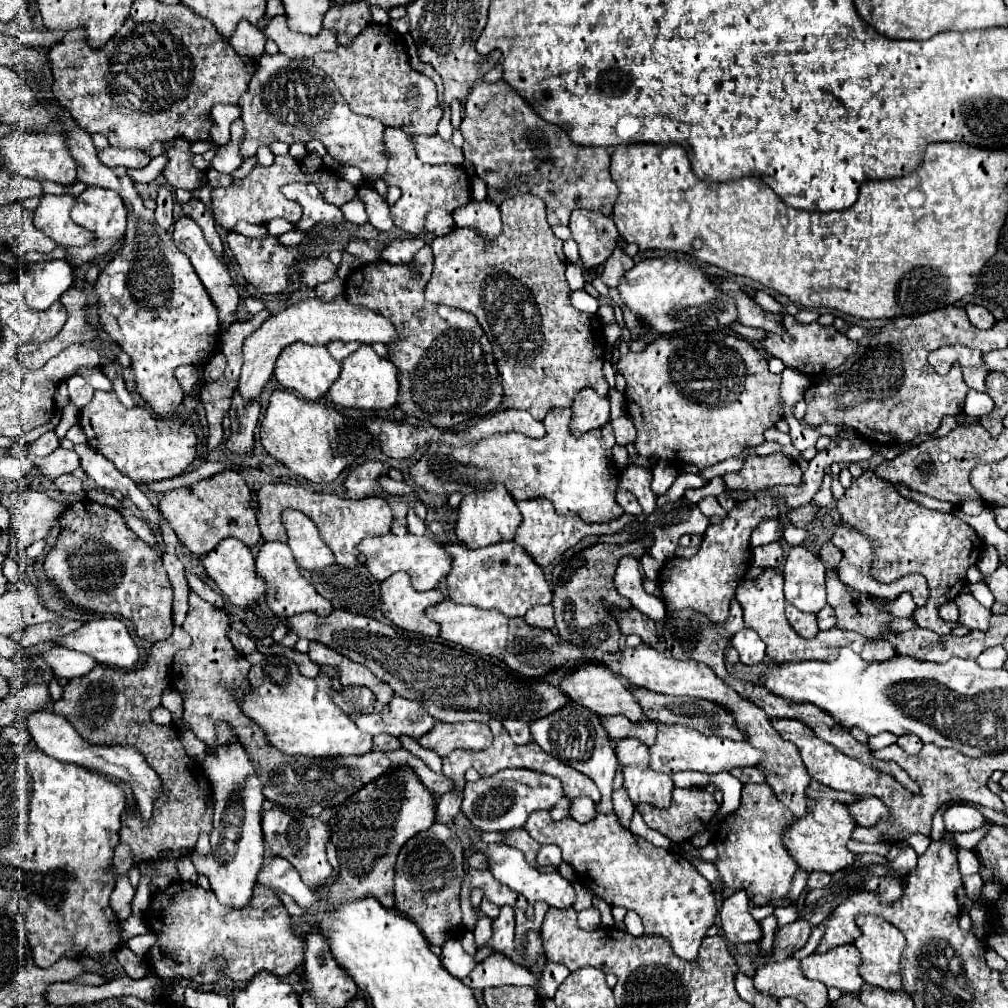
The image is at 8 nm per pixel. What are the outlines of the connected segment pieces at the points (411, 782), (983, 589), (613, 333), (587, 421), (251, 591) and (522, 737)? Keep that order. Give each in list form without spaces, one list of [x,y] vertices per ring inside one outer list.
[[[402,765],[398,769],[388,771],[386,775],[380,775],[378,779],[364,785],[354,795],[350,795],[344,803],[332,807],[332,817],[328,825],[332,831],[332,843],[338,851],[338,861],[340,861],[338,883],[334,883],[334,887],[338,887],[338,895],[334,895],[334,899],[362,899],[362,895],[370,895],[370,897],[376,897],[384,907],[392,909],[394,907],[392,877],[394,877],[394,865],[396,865],[400,847],[410,837],[430,829],[434,823],[434,813],[436,813],[436,795],[424,787],[420,777],[408,765]]]
[[[972,583],[972,585],[968,585],[970,587],[970,593],[984,605],[984,607],[992,607],[994,605],[994,595],[992,595],[992,591],[984,585],[984,583]]]
[[[616,322],[612,323],[612,325],[604,325],[602,327],[602,333],[608,345],[613,345],[620,337],[622,337],[621,328]]]
[[[582,389],[572,403],[572,431],[582,435],[586,429],[604,427],[610,421],[610,403],[592,389]]]
[[[230,537],[224,539],[214,551],[210,551],[204,557],[206,563],[206,575],[220,587],[220,591],[240,609],[250,609],[252,603],[260,603],[260,599],[266,595],[266,581],[258,575],[254,565],[254,555],[248,545],[242,541]]]
[[[504,719],[502,723],[504,723],[504,727],[508,729],[508,733],[510,733],[510,737],[514,739],[514,743],[524,745],[524,743],[530,743],[530,741],[532,741],[530,723],[520,721],[520,719]]]

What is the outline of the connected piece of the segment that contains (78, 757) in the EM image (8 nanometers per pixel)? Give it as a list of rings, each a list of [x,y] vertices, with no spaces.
[[[38,711],[34,715],[26,717],[26,727],[34,739],[34,743],[50,757],[64,761],[64,763],[74,763],[80,767],[86,767],[90,771],[96,771],[100,775],[106,777],[114,777],[120,779],[126,787],[132,789],[134,799],[136,799],[136,809],[140,813],[140,819],[144,823],[148,823],[152,819],[152,807],[154,801],[158,797],[162,797],[164,787],[162,787],[162,779],[158,777],[158,773],[154,773],[152,767],[148,767],[146,759],[142,757],[142,753],[130,745],[94,745],[90,741],[86,741],[66,719],[50,713],[50,711]]]

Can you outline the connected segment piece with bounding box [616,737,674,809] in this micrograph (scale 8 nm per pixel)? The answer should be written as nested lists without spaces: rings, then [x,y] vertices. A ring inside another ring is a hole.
[[[626,737],[618,741],[616,755],[624,773],[624,789],[632,803],[650,803],[666,809],[670,805],[674,783],[670,775],[658,773],[650,767],[650,749],[642,741]]]

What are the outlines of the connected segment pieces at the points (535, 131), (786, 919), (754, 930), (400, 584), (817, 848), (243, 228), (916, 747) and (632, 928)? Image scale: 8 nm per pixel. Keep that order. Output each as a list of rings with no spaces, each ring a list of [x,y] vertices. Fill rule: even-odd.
[[[504,79],[496,83],[478,81],[464,103],[464,117],[460,123],[460,131],[464,135],[464,157],[474,163],[476,175],[486,181],[488,195],[494,203],[502,203],[502,199],[514,197],[518,193],[530,193],[544,199],[548,207],[548,221],[554,225],[566,225],[570,213],[576,209],[594,209],[604,215],[612,215],[612,207],[618,195],[618,187],[610,179],[610,151],[606,147],[580,147],[570,143],[568,133],[562,127],[550,125],[544,121],[534,107],[514,91]]]
[[[793,902],[788,906],[776,907],[774,915],[777,917],[777,929],[780,929],[782,925],[790,923],[798,918],[796,911],[796,903]]]
[[[736,891],[724,899],[720,907],[720,925],[724,937],[734,945],[756,943],[762,937],[762,927],[750,913],[746,891]]]
[[[398,571],[380,587],[380,601],[384,615],[400,629],[422,633],[428,637],[436,637],[440,633],[440,625],[426,617],[426,607],[434,603],[442,603],[444,595],[440,589],[430,591],[414,591],[410,583],[410,575]]]
[[[820,799],[820,801],[810,801],[810,815],[796,819],[790,829],[784,835],[784,845],[794,855],[796,863],[800,869],[812,873],[812,871],[826,871],[826,873],[836,873],[844,867],[850,867],[860,855],[852,853],[846,845],[852,839],[854,829],[858,823],[852,819],[850,809],[846,803],[832,801],[832,799]]]
[[[239,221],[231,231],[251,238],[262,238],[268,235],[265,225],[255,225],[245,221]]]
[[[902,735],[897,739],[896,743],[911,755],[918,754],[923,747],[922,741],[916,735]]]
[[[632,909],[626,913],[626,919],[624,919],[624,923],[626,923],[626,929],[628,929],[628,933],[634,933],[634,935],[642,935],[642,933],[644,933],[644,925],[642,925],[642,921],[640,921],[638,913],[634,913]]]

